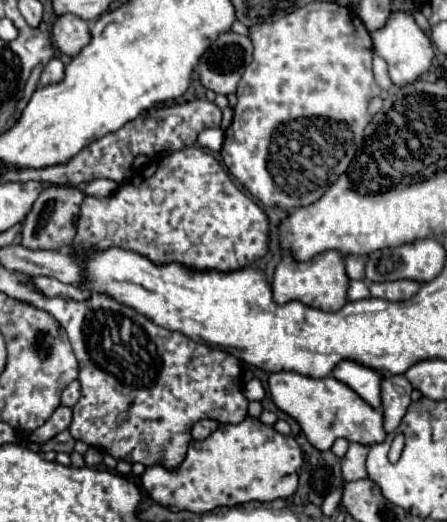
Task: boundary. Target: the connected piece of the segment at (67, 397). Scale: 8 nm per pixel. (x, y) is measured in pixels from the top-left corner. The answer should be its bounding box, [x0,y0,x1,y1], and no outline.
[62,380,80,408]

